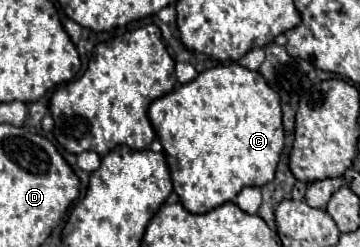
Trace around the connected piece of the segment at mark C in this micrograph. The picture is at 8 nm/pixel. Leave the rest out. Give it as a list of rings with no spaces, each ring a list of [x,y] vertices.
[[[228,63],[228,65],[218,65],[218,67],[212,67],[212,69],[206,69],[202,71],[194,81],[186,83],[186,85],[180,85],[176,87],[174,91],[162,95],[160,99],[156,99],[152,105],[150,105],[150,121],[158,133],[158,139],[164,147],[164,153],[166,153],[166,159],[168,159],[168,167],[170,167],[170,173],[172,173],[172,183],[174,183],[174,191],[180,195],[180,203],[192,211],[192,213],[206,213],[222,203],[228,203],[232,201],[240,189],[244,187],[262,187],[266,183],[270,183],[274,179],[274,173],[276,173],[276,165],[278,165],[278,159],[280,159],[280,153],[282,153],[282,147],[284,147],[284,127],[282,127],[282,109],[280,109],[280,99],[278,99],[278,93],[266,83],[266,79],[262,79],[262,73],[260,71],[250,71],[246,67],[242,67],[240,63]]]

